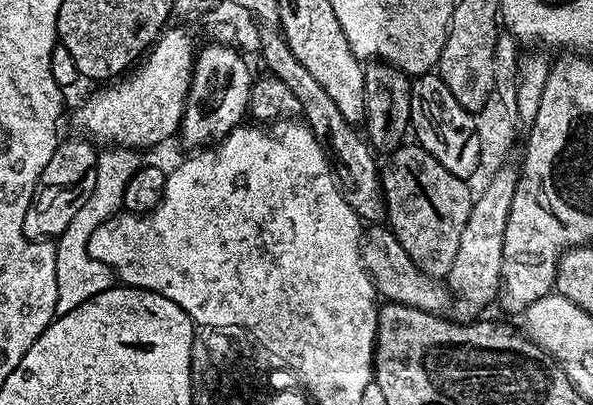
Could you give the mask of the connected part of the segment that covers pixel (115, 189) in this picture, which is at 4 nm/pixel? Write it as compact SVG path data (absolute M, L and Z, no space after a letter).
M105 148L98 153L95 187L83 207L75 212L71 223L62 234L58 235L55 244L56 283L59 285L56 300L58 315L73 311L79 304L102 294L114 285L115 275L110 266L90 256L89 240L99 224L114 217L122 209L126 184L140 166L141 160L138 160L138 153L134 149L127 154L117 154L113 148Z

